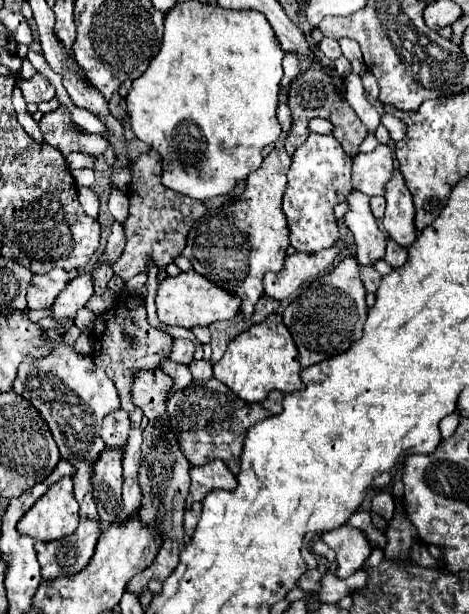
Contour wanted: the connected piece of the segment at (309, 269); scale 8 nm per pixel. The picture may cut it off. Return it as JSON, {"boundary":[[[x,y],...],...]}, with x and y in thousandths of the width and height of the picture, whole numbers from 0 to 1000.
{"boundary":[[[697,404],[689,410],[672,414],[650,414],[650,410],[629,410],[608,420],[603,443],[582,446],[569,443],[561,456],[565,482],[582,489],[608,489],[616,485],[650,456],[663,450],[680,450],[689,440],[706,440],[719,420],[719,404]]]}

